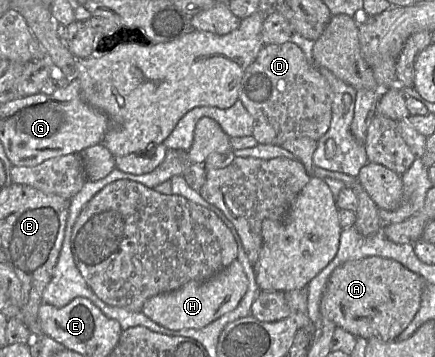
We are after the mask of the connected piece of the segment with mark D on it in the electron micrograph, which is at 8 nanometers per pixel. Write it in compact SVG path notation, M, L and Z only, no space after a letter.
M291 40L265 45L260 50L242 78L238 99L253 119L252 135L259 144L281 146L287 140L302 137L318 141L330 126L333 100L330 85L320 68Z

